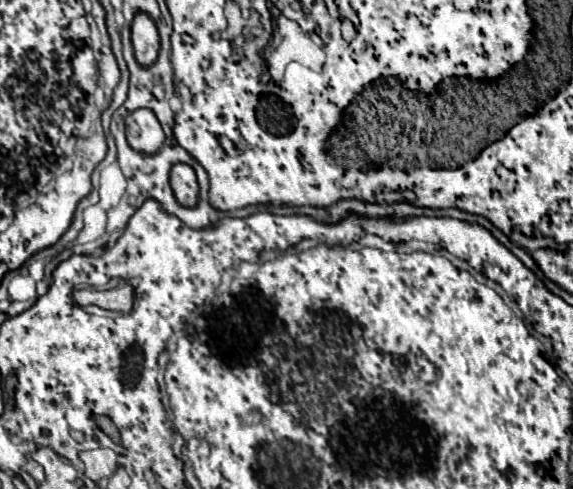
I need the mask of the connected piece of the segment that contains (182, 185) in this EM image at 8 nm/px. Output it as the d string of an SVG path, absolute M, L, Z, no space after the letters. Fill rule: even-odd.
M175 164L171 168L171 190L179 204L185 204L187 208L197 206L199 202L199 184L195 178L195 172L187 164Z

